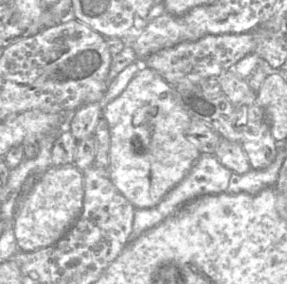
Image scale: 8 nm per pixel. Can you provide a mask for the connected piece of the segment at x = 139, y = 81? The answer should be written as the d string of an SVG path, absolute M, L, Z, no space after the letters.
M141 66L122 94L103 105L102 117L107 120L110 133L110 180L136 209L156 206L189 173L201 156L186 135L191 117L172 87L151 68Z

